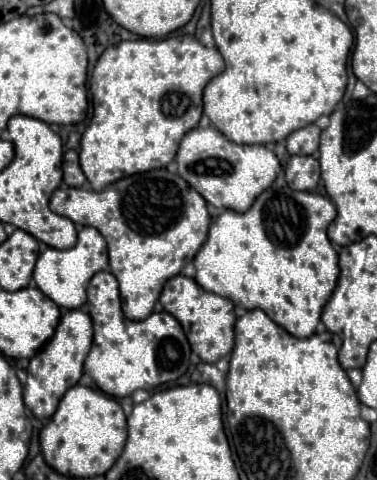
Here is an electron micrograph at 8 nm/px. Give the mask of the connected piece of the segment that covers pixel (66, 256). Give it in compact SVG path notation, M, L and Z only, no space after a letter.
M82 227L78 233L78 243L72 249L46 249L34 267L36 287L58 307L80 309L86 303L86 285L94 273L108 269L108 249L104 237L94 227Z

